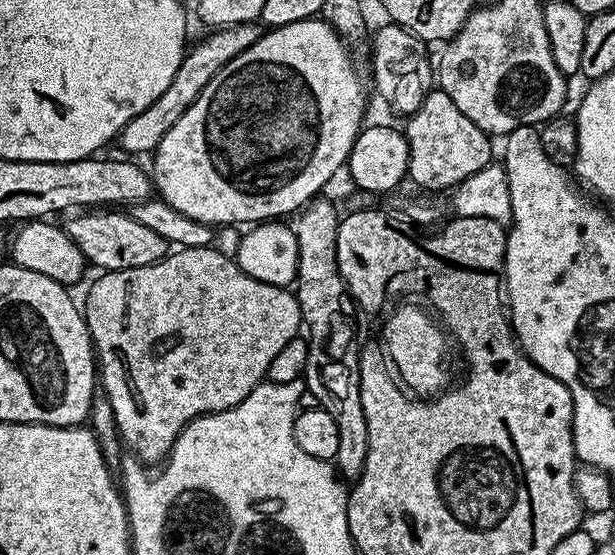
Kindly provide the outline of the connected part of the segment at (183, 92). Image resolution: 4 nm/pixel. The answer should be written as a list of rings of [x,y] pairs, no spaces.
[[[251,21],[241,25],[231,25],[225,29],[217,29],[207,35],[209,37],[204,38],[194,49],[189,48],[185,52],[174,79],[170,79],[170,87],[166,87],[166,91],[162,91],[162,95],[158,95],[158,99],[154,99],[154,103],[146,107],[146,111],[142,111],[142,115],[134,115],[134,119],[130,119],[126,127],[122,127],[118,145],[128,152],[125,154],[151,155],[155,153],[158,143],[162,143],[162,135],[166,135],[166,131],[170,131],[170,127],[174,127],[174,123],[182,119],[182,115],[194,103],[194,99],[202,95],[206,83],[210,83],[210,79],[214,79],[217,71],[226,67],[230,59],[242,55],[242,51],[249,49],[261,37],[262,29],[257,22]]]

